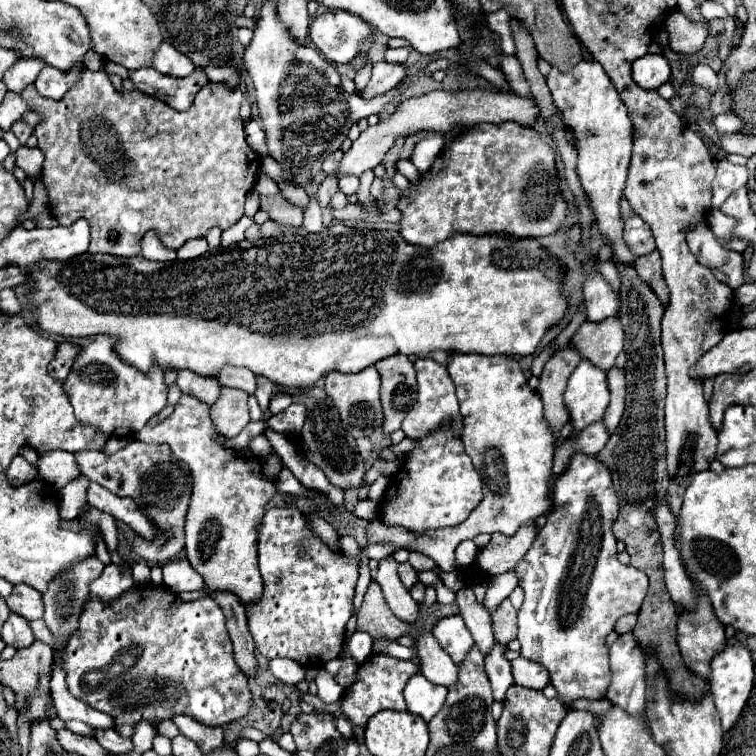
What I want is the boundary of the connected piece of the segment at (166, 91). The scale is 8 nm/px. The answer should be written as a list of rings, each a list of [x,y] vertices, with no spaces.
[[[153,67],[129,71],[129,79],[137,85],[139,91],[151,93],[153,97],[169,103],[173,109],[179,111],[187,111],[197,91],[209,81],[203,69],[195,69],[193,75],[177,79],[177,77],[165,77]]]

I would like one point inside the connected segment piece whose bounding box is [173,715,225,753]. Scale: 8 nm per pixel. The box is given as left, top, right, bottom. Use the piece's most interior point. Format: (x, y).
(208, 738)

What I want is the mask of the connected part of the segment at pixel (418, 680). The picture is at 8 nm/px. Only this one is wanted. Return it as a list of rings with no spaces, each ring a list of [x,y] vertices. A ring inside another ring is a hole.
[[[421,673],[413,675],[405,685],[405,701],[407,709],[415,715],[421,715],[425,721],[431,721],[437,711],[443,707],[447,697],[447,689],[441,685],[429,683]]]

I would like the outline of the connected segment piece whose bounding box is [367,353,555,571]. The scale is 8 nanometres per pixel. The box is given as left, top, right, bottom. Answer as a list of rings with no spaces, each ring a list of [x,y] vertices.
[[[449,353],[447,373],[457,387],[457,399],[463,415],[463,443],[467,455],[473,459],[475,469],[483,479],[485,499],[469,519],[457,527],[427,531],[419,539],[401,527],[389,527],[381,519],[373,519],[367,537],[369,547],[381,541],[409,545],[411,551],[429,555],[439,569],[455,569],[455,549],[465,539],[475,539],[479,533],[505,533],[515,531],[551,509],[549,477],[553,467],[553,431],[543,419],[541,397],[527,385],[521,365],[509,355],[477,355],[477,353]]]

